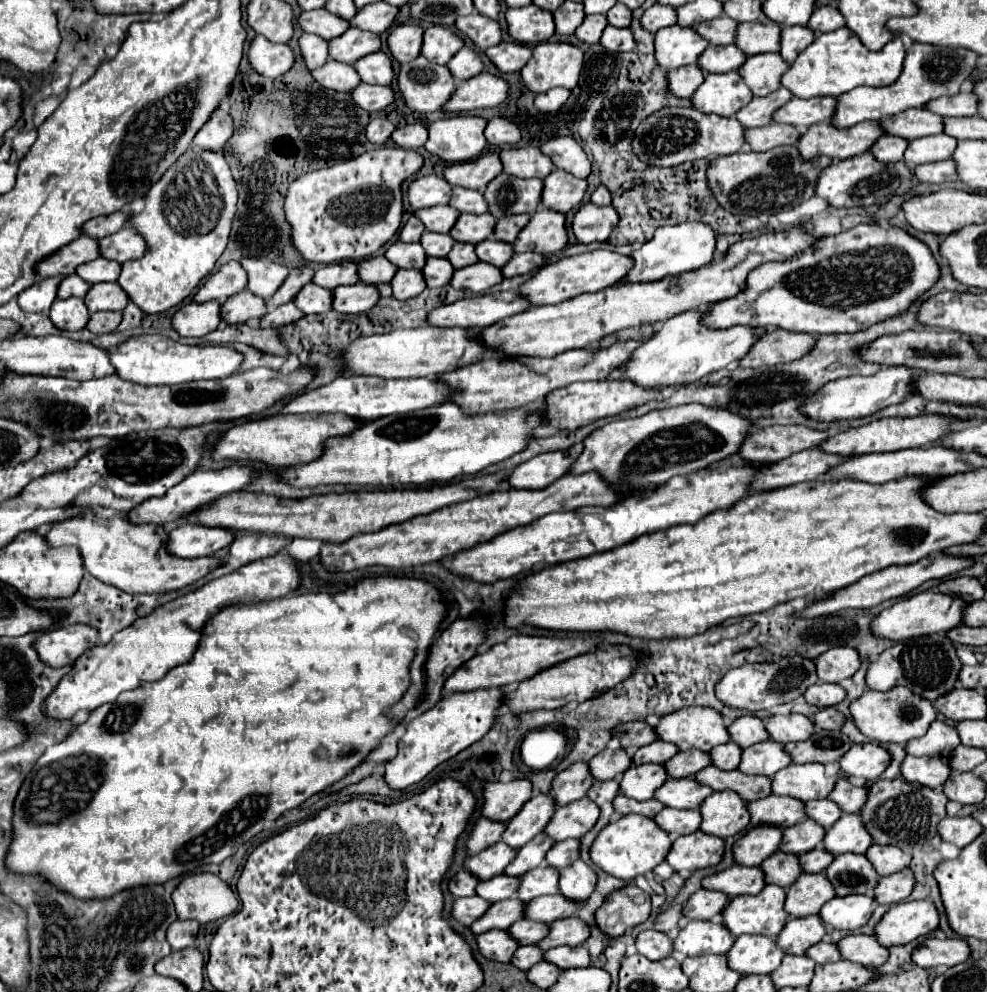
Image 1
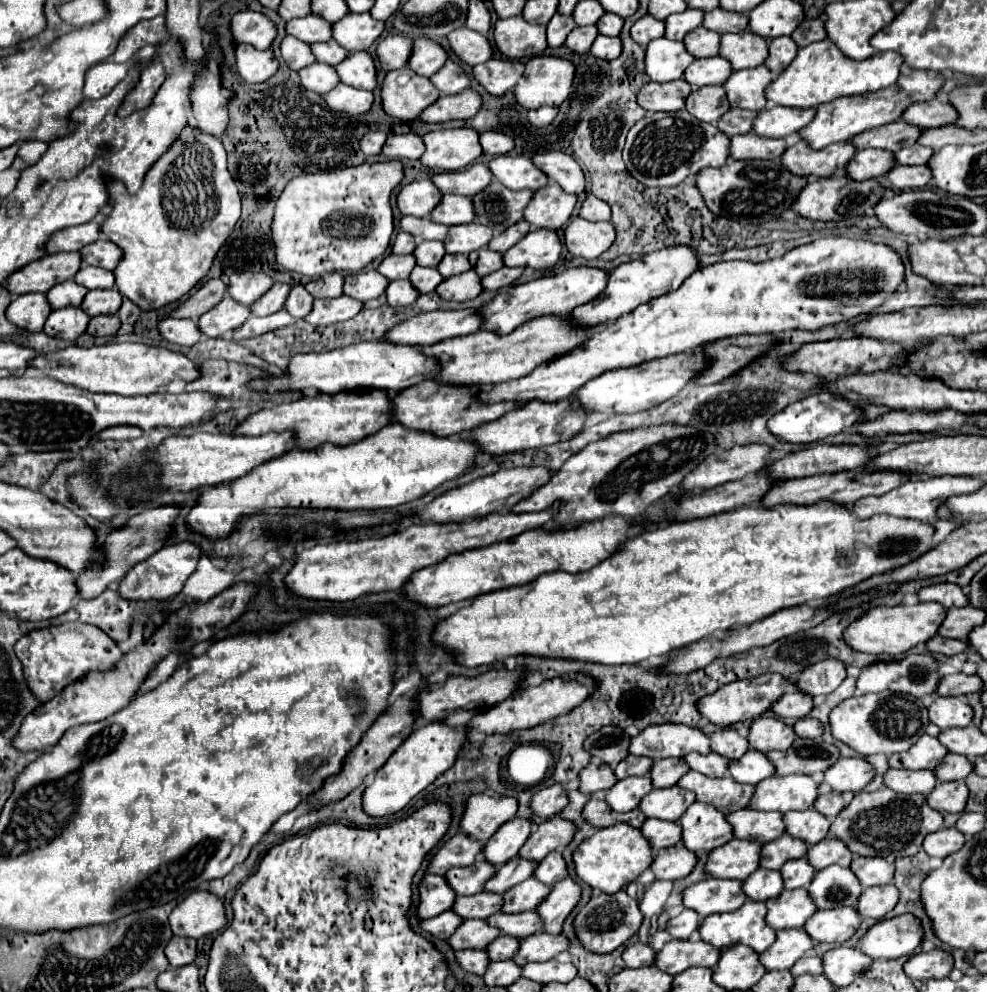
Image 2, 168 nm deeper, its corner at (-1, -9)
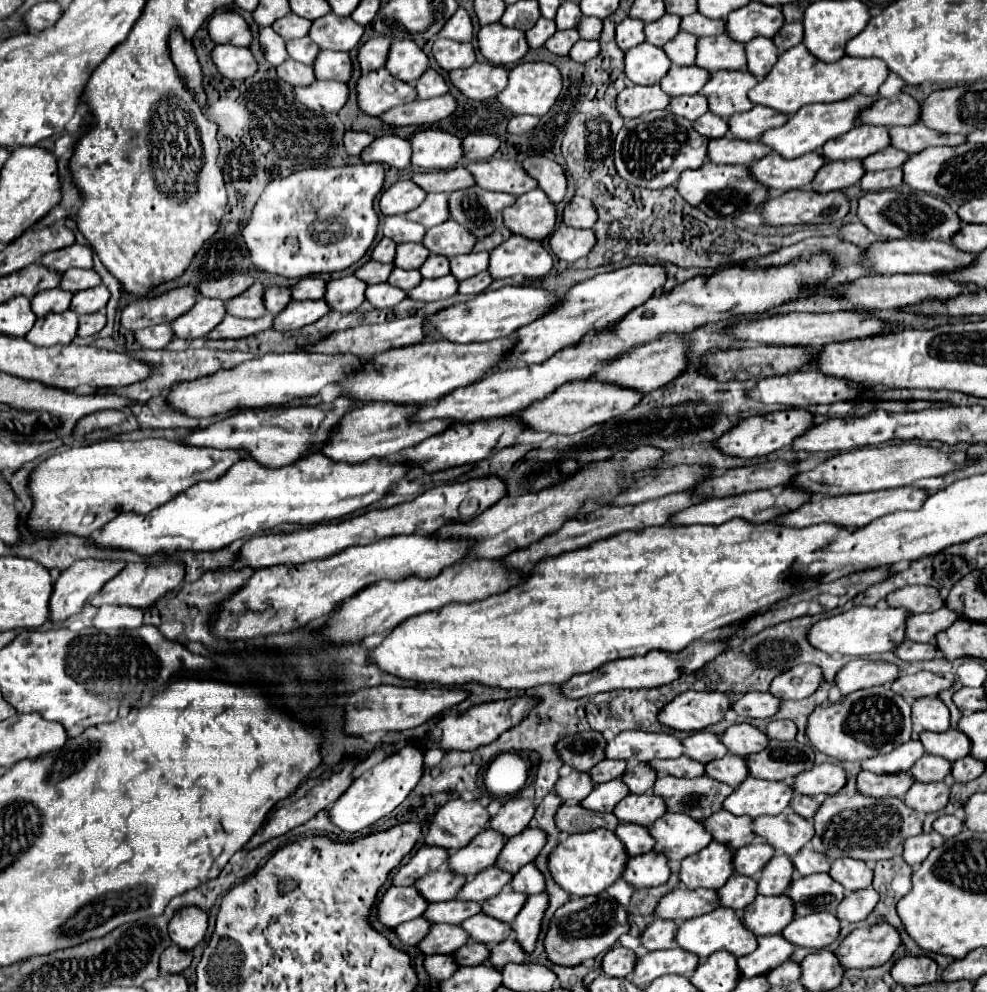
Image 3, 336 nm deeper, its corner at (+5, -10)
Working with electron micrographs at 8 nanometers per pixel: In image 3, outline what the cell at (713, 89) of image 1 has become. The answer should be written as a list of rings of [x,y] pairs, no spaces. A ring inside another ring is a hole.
[[[697,93],[697,95],[681,95],[681,97],[673,97],[671,99],[671,111],[679,117],[685,117],[689,121],[699,119],[703,113],[709,111],[709,101],[705,99],[705,95]]]

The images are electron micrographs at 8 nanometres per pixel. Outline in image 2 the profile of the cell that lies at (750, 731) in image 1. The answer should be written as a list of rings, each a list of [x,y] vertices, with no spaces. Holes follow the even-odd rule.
[[[721,728],[715,734],[709,736],[711,740],[711,752],[721,754],[729,760],[733,758],[741,758],[749,748],[747,748],[747,740],[741,738],[735,730],[731,728]]]

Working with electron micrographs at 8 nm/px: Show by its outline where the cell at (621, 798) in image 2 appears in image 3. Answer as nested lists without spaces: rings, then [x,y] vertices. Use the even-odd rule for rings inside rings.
[[[621,779],[609,781],[605,785],[597,785],[587,799],[583,799],[583,807],[597,811],[597,813],[611,813],[615,805],[629,795],[629,787],[621,783]]]

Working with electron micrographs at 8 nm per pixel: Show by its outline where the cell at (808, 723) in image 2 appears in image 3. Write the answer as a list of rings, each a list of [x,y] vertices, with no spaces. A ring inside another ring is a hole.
[[[771,721],[767,725],[765,733],[771,739],[795,739],[797,737],[797,725],[793,721]]]

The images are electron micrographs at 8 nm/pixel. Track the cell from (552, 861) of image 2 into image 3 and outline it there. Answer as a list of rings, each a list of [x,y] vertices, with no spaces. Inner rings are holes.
[[[535,863],[525,865],[521,871],[517,871],[517,875],[511,881],[511,889],[519,891],[519,893],[543,893],[545,891],[545,877],[541,877],[541,871],[537,871]]]

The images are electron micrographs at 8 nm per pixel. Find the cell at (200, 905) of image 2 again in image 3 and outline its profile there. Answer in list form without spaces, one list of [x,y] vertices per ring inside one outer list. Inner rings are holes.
[[[183,907],[175,911],[169,921],[169,937],[175,945],[185,951],[191,951],[203,937],[209,927],[209,913],[199,907]]]

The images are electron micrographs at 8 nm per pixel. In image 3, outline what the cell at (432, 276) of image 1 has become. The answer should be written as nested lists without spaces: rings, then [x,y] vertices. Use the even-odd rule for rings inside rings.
[[[393,269],[391,277],[389,277],[389,283],[393,283],[395,287],[403,289],[403,291],[411,291],[413,287],[417,287],[417,283],[421,283],[423,277],[421,273],[415,269],[415,271],[405,271],[405,269]]]

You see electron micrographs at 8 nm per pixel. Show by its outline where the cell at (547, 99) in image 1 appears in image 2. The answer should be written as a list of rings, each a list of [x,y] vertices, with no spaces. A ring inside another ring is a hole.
[[[543,106],[539,110],[531,110],[527,114],[529,122],[535,126],[535,128],[543,128],[543,126],[549,126],[553,122],[553,118],[557,116],[557,108],[551,108],[551,106]]]

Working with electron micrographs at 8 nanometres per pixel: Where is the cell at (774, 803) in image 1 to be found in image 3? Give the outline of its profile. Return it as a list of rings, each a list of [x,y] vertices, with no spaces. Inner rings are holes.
[[[721,809],[713,813],[709,819],[703,821],[705,829],[723,845],[729,845],[731,849],[745,847],[753,843],[757,835],[753,835],[753,819],[741,819],[735,815],[729,815],[729,811]]]

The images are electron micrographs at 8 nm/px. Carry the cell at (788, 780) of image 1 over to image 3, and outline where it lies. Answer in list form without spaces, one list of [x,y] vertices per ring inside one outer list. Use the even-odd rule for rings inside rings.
[[[747,777],[733,791],[733,795],[725,799],[723,809],[727,809],[733,815],[749,815],[751,819],[761,817],[761,811],[771,811],[779,815],[789,807],[793,797],[795,791],[785,781],[765,781]]]

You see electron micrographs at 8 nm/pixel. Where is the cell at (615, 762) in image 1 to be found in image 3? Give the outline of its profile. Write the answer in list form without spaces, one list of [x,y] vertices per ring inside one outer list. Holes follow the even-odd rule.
[[[571,771],[567,777],[561,777],[557,781],[555,789],[563,801],[577,803],[577,801],[583,801],[595,789],[595,783],[593,779],[589,779],[589,773]]]

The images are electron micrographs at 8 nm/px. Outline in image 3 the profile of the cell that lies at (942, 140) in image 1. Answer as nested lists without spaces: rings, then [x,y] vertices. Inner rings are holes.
[[[885,147],[881,151],[877,151],[875,155],[869,155],[863,159],[863,167],[867,171],[881,171],[881,169],[893,169],[893,167],[903,167],[905,159],[909,159],[909,155],[905,155],[905,151],[897,151],[895,147]]]

